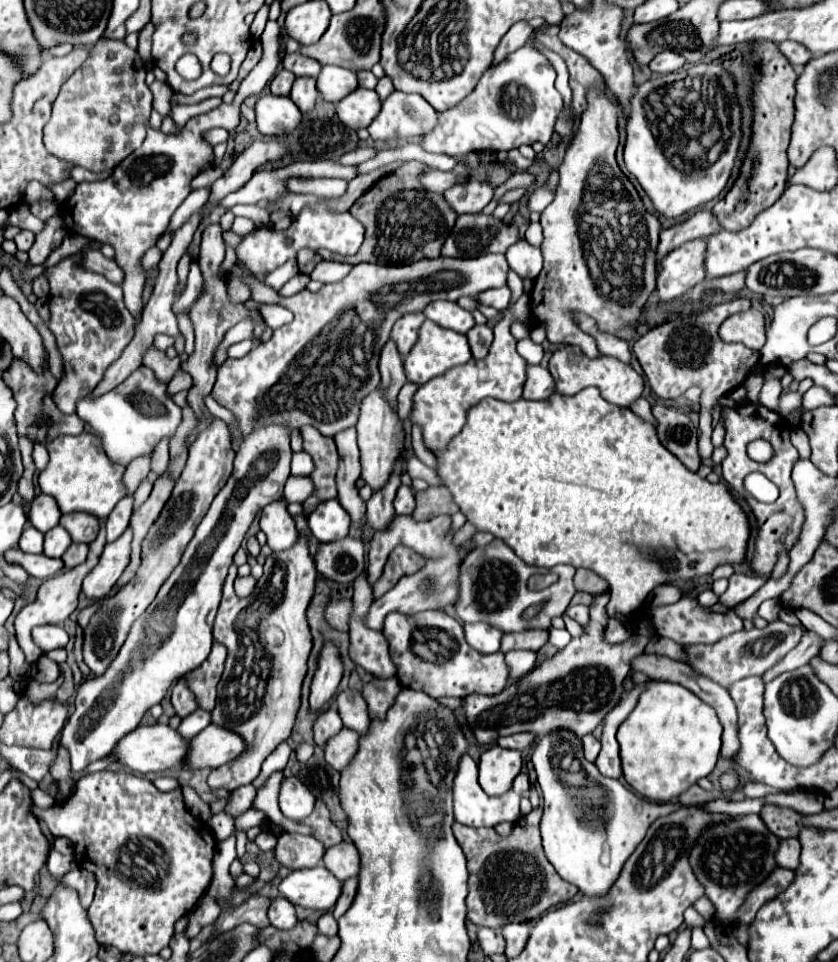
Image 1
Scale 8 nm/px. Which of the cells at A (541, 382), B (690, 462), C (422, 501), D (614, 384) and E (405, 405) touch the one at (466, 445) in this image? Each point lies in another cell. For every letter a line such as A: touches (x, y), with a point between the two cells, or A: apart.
A: touches (538, 400)
B: touches (672, 453)
C: touches (451, 496)
D: touches (600, 394)
E: apart

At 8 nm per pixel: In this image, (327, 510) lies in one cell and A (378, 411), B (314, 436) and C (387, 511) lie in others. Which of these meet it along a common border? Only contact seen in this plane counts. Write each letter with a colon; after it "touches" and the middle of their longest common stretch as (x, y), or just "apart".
A: apart
B: touches (320, 503)
C: apart

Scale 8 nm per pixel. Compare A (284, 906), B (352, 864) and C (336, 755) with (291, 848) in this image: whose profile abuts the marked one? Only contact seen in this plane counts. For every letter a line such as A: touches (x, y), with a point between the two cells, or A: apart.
A: apart
B: touches (323, 856)
C: apart

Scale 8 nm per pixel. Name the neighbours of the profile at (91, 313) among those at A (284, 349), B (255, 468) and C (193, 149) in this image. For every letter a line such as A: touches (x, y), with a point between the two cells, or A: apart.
A: apart
B: apart
C: touches (125, 304)

